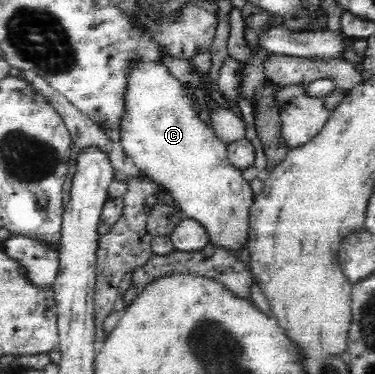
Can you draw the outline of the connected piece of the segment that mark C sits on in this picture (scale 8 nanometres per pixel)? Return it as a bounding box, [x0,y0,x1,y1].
[118,58,255,256]

